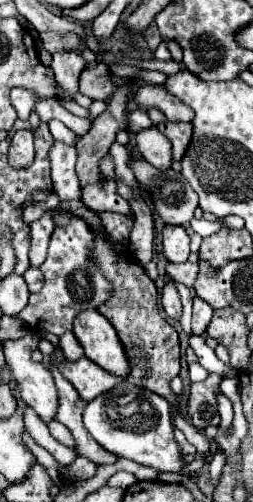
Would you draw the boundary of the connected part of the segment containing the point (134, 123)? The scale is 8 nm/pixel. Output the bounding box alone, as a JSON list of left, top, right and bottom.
[127,109,155,133]

